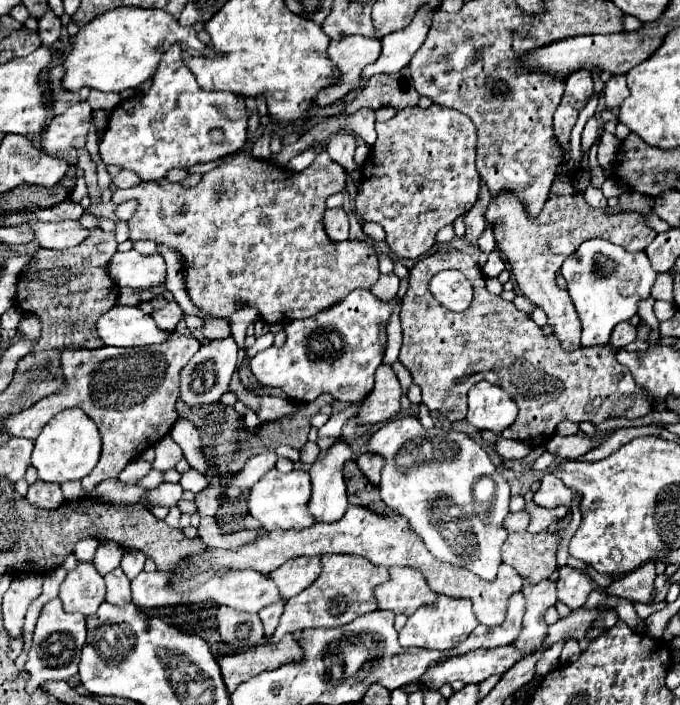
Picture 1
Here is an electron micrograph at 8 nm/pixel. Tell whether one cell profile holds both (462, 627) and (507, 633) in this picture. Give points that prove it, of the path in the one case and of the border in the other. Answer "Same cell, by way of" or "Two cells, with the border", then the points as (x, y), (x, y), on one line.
Two cells, with the border (452, 653), (463, 641), (467, 640), (467, 637), (470, 637), (475, 632), (478, 626), (481, 625)

